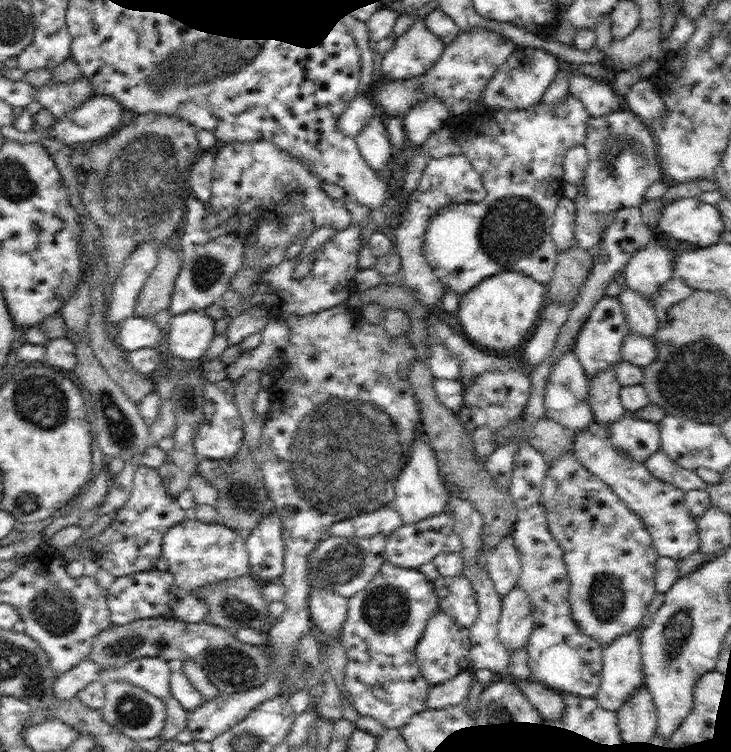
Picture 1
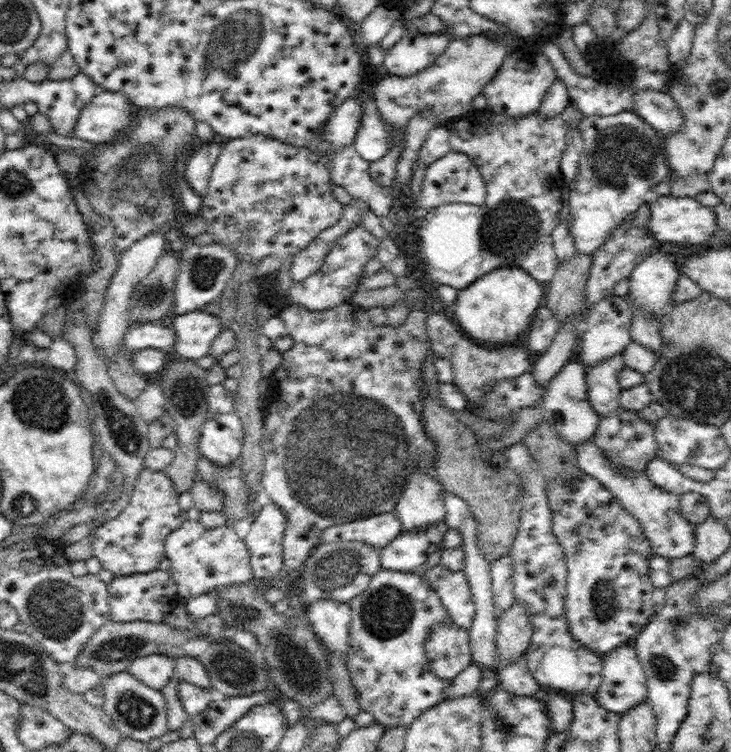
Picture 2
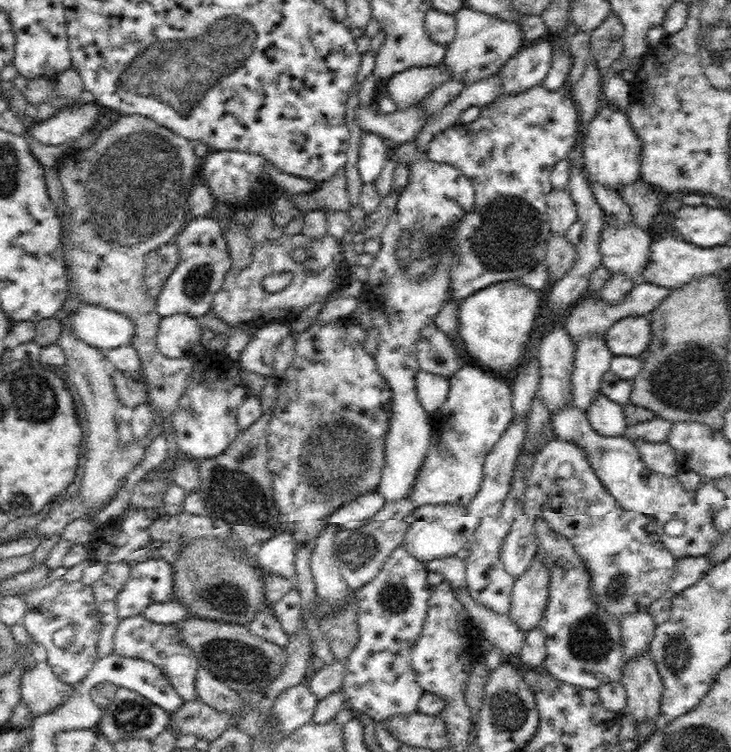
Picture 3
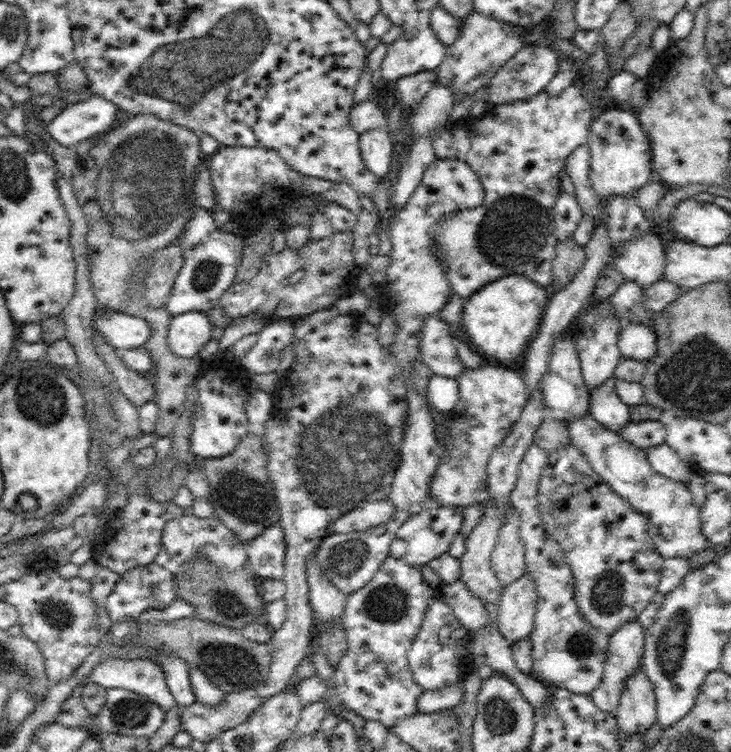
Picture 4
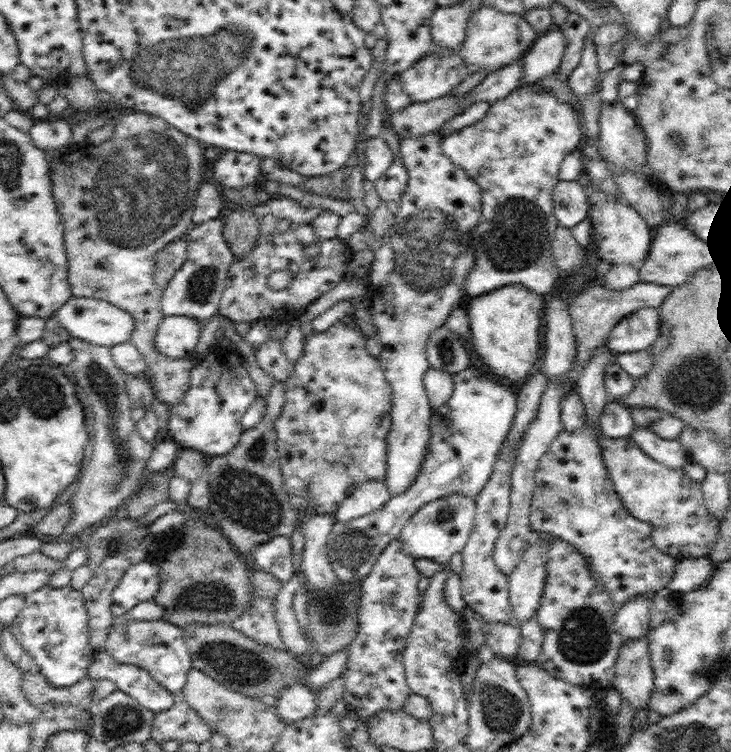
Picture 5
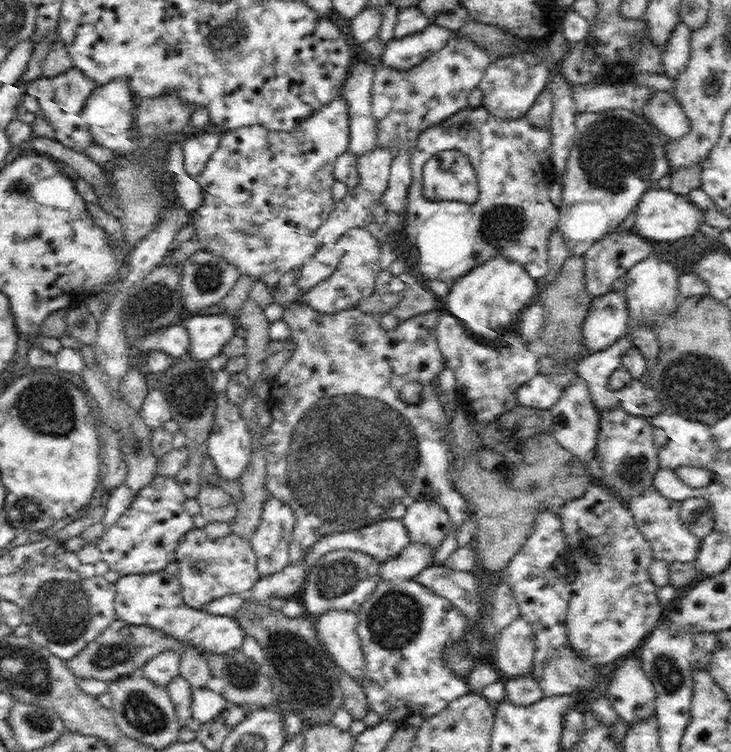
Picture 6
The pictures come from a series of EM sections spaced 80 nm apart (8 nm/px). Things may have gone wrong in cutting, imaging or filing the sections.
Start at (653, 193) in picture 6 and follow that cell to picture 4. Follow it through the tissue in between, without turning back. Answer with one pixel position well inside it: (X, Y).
(695, 220)

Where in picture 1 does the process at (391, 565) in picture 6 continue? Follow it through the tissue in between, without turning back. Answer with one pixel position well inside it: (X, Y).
(413, 544)

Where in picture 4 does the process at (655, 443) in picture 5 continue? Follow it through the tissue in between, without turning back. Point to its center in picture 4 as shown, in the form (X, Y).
(663, 459)

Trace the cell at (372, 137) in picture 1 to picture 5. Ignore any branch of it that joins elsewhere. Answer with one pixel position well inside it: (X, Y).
(379, 156)

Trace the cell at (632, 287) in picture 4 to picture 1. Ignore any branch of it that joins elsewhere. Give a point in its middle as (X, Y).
(641, 314)

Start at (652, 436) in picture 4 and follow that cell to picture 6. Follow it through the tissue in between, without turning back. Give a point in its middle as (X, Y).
(626, 447)

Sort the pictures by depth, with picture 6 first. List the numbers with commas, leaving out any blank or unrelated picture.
6, 2, 1, 4, 3, 5

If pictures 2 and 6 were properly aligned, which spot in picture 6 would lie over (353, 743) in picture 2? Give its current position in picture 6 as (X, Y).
(359, 746)

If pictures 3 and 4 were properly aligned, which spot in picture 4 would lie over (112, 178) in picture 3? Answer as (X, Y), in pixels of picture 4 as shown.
(119, 177)

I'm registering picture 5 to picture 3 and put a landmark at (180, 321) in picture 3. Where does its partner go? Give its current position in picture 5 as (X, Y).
(187, 320)

